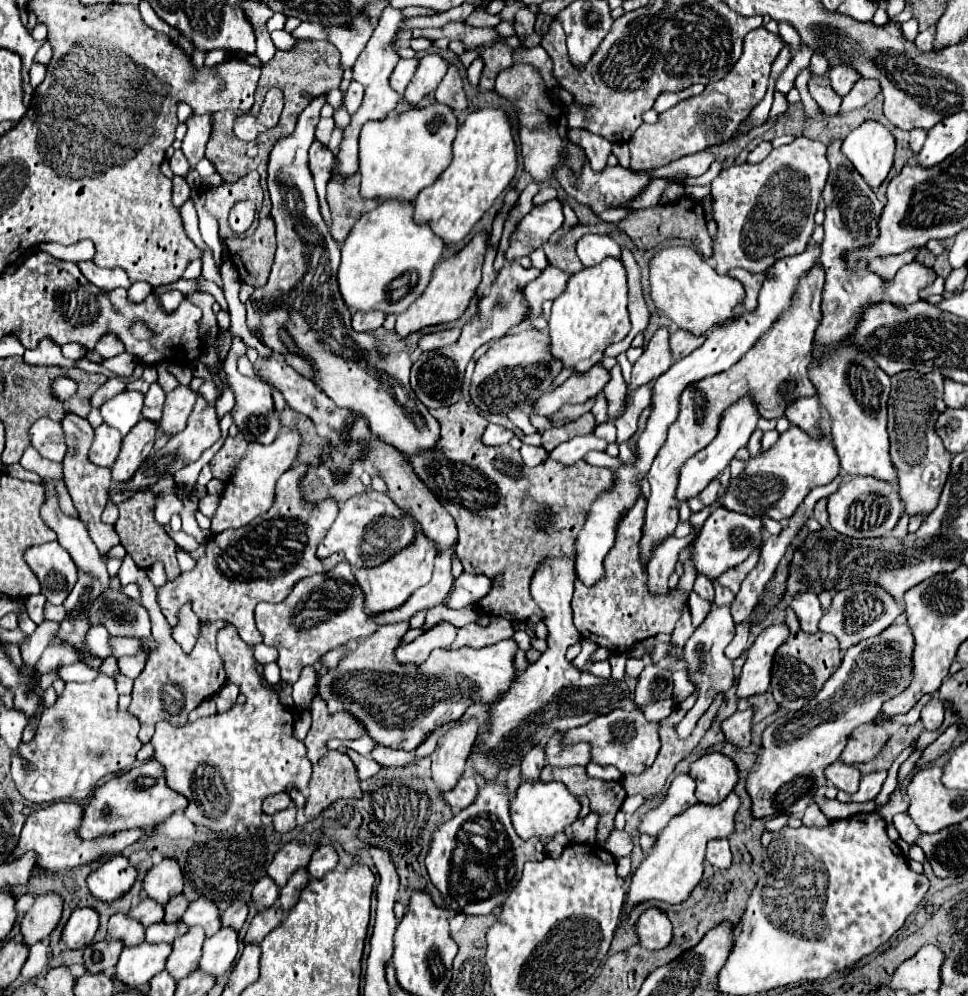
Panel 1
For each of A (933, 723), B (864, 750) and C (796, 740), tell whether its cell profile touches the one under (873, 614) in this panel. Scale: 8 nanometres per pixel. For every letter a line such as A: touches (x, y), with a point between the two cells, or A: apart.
A: apart
B: apart
C: touches (867, 637)

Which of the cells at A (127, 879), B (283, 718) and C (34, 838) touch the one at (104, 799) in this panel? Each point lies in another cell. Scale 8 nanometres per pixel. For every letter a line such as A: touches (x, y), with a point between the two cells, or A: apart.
A: apart
B: touches (170, 786)
C: touches (103, 835)

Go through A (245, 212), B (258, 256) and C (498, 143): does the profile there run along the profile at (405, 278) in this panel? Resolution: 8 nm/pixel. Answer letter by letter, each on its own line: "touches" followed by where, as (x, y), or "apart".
A: apart
B: apart
C: touches (428, 225)

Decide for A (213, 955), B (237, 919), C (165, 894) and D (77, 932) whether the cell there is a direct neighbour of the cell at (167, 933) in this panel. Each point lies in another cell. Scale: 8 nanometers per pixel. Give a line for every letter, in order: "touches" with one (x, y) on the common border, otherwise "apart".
A: apart
B: apart
C: apart
D: apart

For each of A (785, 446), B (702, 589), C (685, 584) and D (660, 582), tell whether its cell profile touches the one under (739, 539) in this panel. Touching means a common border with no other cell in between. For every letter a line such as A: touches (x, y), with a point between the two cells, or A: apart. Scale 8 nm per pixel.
A: touches (737, 511)
B: touches (705, 576)
C: touches (692, 566)
D: touches (686, 546)

